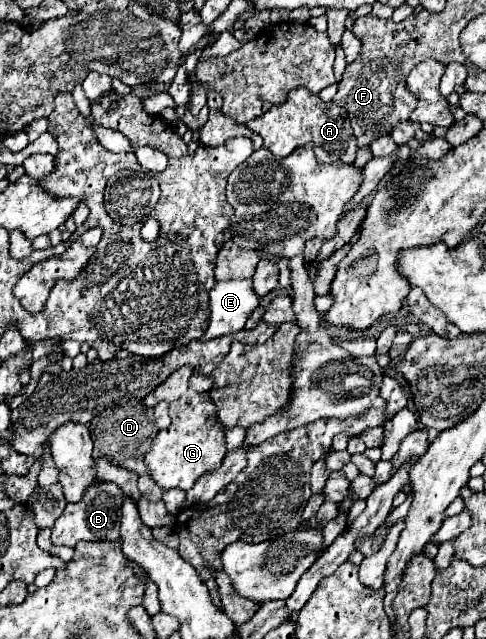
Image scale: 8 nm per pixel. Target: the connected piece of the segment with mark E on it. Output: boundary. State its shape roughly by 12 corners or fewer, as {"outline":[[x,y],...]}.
{"outline":[[250,280],[216,282],[202,340],[242,330],[260,298]]}

